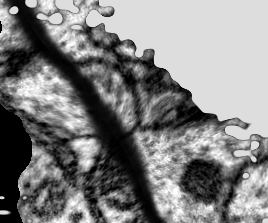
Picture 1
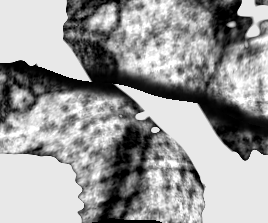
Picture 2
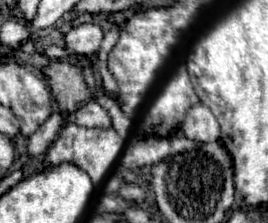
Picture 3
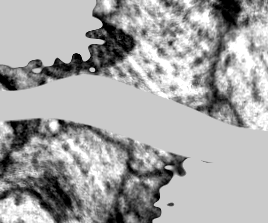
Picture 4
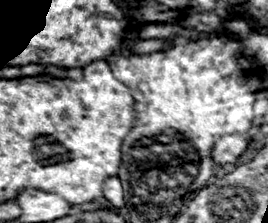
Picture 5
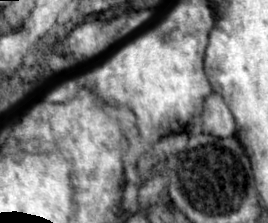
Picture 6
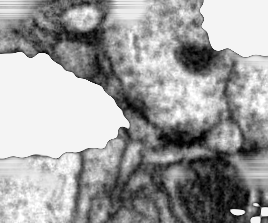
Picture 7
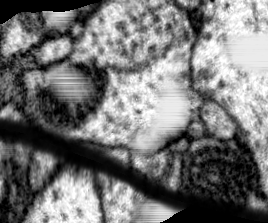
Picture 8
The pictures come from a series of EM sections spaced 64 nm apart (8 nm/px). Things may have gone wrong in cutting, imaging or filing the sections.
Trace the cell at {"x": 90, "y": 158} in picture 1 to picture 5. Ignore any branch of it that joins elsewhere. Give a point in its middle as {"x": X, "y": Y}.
{"x": 226, "y": 150}

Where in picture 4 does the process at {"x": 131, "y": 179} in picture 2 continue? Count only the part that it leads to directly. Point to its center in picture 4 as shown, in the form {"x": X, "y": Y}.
{"x": 130, "y": 222}

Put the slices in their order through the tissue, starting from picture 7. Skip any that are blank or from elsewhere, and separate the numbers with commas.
7, 3, 6, 8, 4, 1, 2, 5

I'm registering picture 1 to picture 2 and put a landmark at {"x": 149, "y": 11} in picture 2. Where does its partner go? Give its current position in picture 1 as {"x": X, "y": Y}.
{"x": 53, "y": 103}

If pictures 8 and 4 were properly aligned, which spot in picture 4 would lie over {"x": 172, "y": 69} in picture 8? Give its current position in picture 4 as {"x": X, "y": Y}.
{"x": 199, "y": 51}

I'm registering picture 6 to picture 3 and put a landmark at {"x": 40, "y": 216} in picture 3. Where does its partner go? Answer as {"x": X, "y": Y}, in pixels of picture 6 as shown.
{"x": 16, "y": 189}

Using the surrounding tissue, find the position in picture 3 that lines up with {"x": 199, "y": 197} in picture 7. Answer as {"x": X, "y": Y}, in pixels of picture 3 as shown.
{"x": 184, "y": 192}

